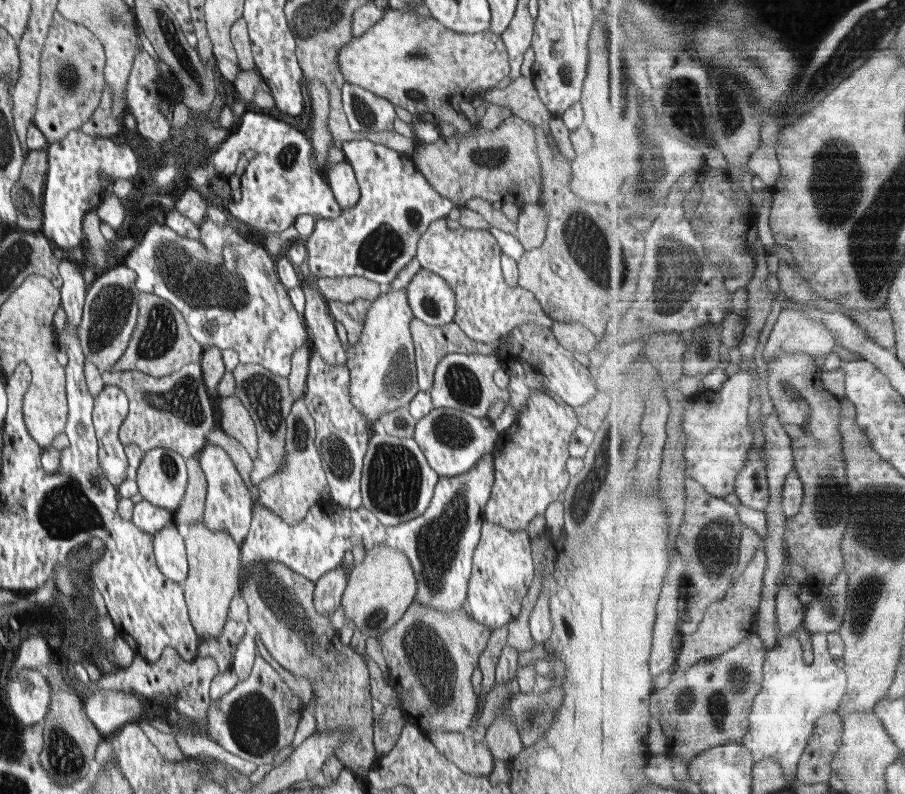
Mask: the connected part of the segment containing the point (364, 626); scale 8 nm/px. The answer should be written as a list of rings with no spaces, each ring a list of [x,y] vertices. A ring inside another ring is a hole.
[[[372,544],[359,565],[348,570],[347,585],[341,598],[345,624],[360,630],[366,637],[381,637],[396,624],[412,605],[417,591],[417,582],[411,562],[399,548]]]

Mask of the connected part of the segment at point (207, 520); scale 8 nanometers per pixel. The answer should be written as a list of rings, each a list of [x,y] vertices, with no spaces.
[[[206,444],[199,455],[200,469],[202,469],[207,482],[203,523],[212,532],[220,532],[221,530],[227,532],[241,547],[251,527],[254,504],[251,492],[224,449],[213,444]]]

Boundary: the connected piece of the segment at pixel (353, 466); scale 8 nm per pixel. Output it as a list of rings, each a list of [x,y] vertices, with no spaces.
[[[311,349],[308,361],[307,388],[303,395],[304,404],[310,411],[316,423],[316,448],[320,453],[321,466],[328,481],[330,498],[340,506],[356,510],[362,507],[361,499],[361,471],[364,456],[368,450],[369,437],[373,433],[367,418],[360,410],[356,410],[348,398],[350,376],[347,365],[326,365],[318,351]]]

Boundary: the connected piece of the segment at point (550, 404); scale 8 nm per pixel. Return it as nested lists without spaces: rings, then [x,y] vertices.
[[[530,394],[514,425],[508,427],[492,450],[494,478],[485,506],[485,520],[512,532],[524,531],[538,514],[558,499],[569,486],[566,461],[570,457],[569,440],[579,425],[574,407],[556,402],[546,394]]]

